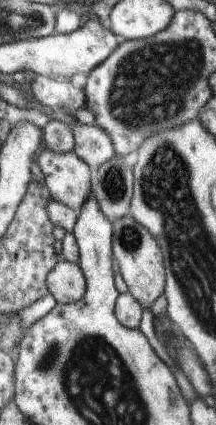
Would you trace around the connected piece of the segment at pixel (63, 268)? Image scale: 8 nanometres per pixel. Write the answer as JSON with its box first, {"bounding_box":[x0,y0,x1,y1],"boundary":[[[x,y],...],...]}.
{"bounding_box":[48,259,87,304],"boundary":[[[61,259],[48,275],[50,293],[57,303],[70,304],[83,299],[87,284],[81,266],[67,259]]]}

